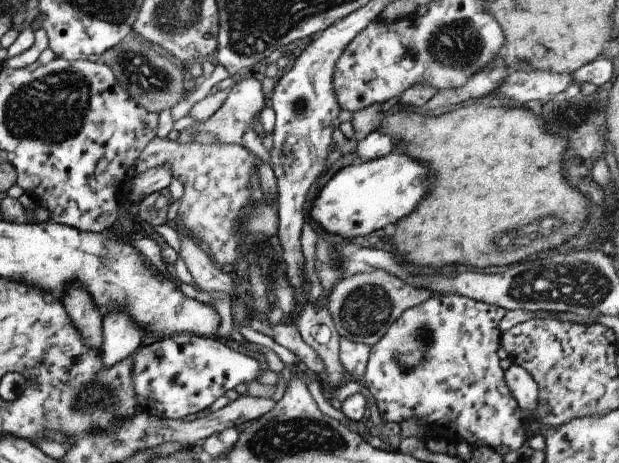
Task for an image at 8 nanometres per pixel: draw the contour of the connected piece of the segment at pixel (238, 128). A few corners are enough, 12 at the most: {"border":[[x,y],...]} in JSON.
{"border":[[250,74],[230,89],[205,121],[180,132],[179,143],[198,132],[234,142],[254,130],[268,104],[262,83]]}

